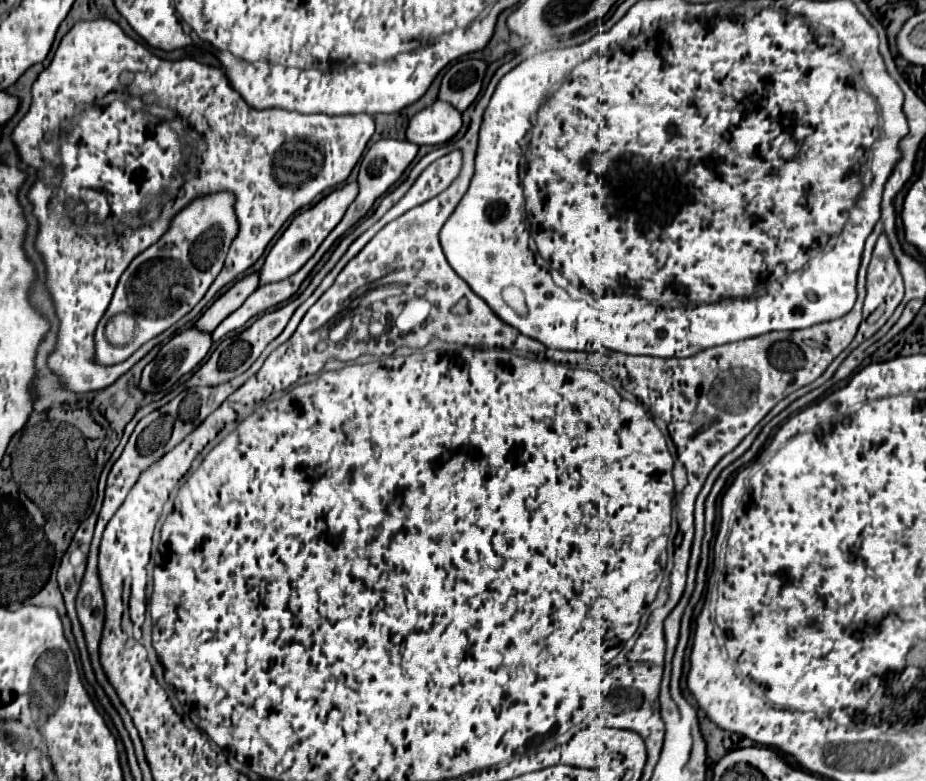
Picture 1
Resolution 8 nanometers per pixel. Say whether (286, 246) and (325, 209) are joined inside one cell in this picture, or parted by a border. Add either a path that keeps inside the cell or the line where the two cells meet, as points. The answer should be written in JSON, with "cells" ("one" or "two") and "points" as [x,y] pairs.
{"cells":"one","points":[[307,231],[318,214]]}

